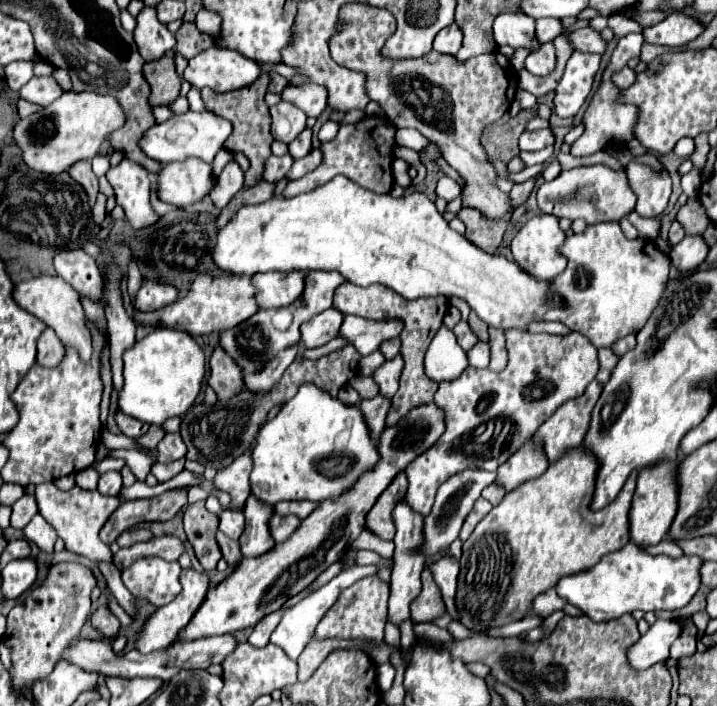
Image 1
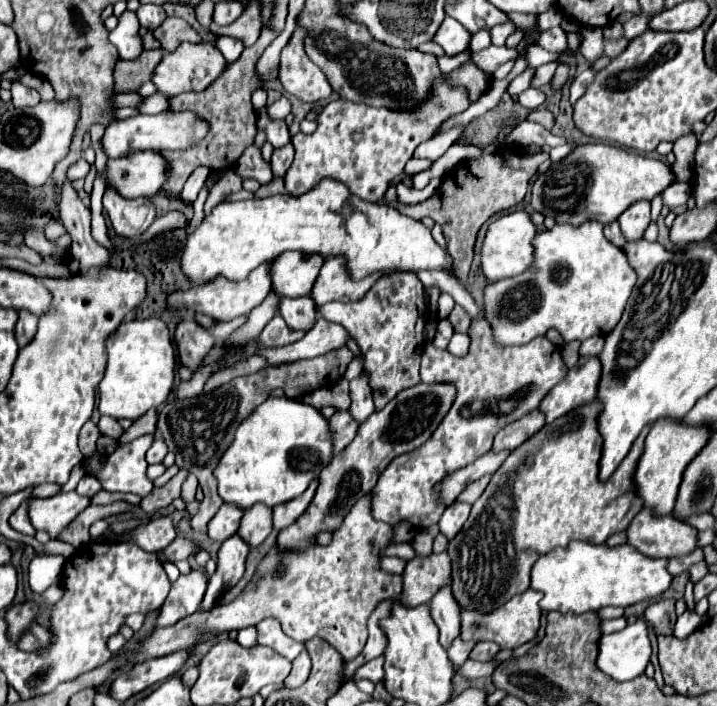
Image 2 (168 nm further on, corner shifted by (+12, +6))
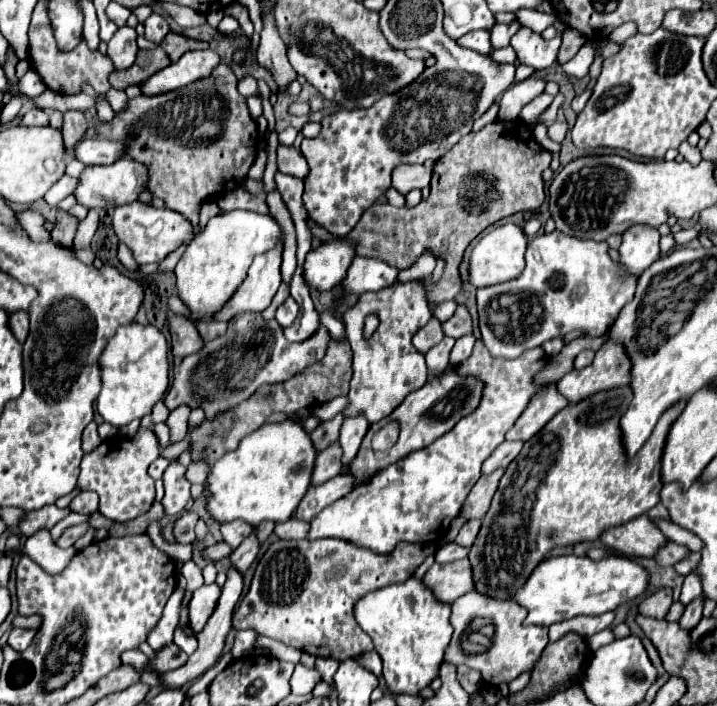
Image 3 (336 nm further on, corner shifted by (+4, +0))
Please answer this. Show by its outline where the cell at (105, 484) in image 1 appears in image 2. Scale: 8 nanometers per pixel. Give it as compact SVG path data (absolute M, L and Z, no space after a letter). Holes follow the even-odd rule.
M86 473L86 475L80 479L76 491L78 491L80 495L88 495L88 497L92 497L92 495L96 495L96 493L100 491L100 481L96 481L92 473Z

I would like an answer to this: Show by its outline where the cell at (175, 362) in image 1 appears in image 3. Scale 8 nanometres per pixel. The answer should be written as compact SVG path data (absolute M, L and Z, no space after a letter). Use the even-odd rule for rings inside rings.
M130 323L120 327L108 341L98 361L102 389L96 399L96 411L114 427L124 427L134 419L150 415L156 401L168 391L168 343L154 325Z

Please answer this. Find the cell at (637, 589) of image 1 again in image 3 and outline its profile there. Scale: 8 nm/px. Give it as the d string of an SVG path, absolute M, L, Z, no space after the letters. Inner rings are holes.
M562 555L544 559L532 571L524 587L516 591L514 601L528 611L524 625L548 627L552 623L572 619L576 615L600 615L606 611L614 611L618 605L646 595L646 587L648 587L648 571L636 559L604 557L600 561L592 561L588 557Z

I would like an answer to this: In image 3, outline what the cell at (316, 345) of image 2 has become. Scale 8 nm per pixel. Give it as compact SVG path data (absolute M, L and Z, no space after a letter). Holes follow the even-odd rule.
M248 311L248 315L236 315L236 319L232 319L228 323L228 329L226 329L226 333L222 337L212 339L212 341L204 341L204 347L200 351L196 351L194 355L184 357L184 361L178 367L174 367L174 371L172 371L172 387L168 387L170 391L164 397L164 405L170 411L174 411L180 405L188 405L190 409L200 407L204 411L206 419L214 419L218 413L230 411L238 403L246 401L260 385L288 381L298 371L302 371L308 365L312 365L314 361L322 359L324 353L326 353L328 339L330 339L328 329L318 327L316 333L310 335L306 341L302 341L302 343L290 343L290 341L284 339L282 327L274 319L266 321L262 317L262 313L250 313L250 311Z

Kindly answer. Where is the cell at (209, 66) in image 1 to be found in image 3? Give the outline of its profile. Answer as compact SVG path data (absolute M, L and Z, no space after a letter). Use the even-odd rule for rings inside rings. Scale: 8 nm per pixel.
M206 49L206 51L188 51L176 63L170 63L144 83L140 83L142 95L162 95L172 89L184 87L194 83L202 77L208 77L212 69L220 63L220 57Z

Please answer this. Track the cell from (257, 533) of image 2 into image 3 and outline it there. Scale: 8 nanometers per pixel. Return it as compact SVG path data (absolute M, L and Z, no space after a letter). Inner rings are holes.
M252 533L248 539L242 541L242 545L240 545L238 549L232 551L232 555L230 555L230 567L238 569L240 573L246 573L246 569L252 565L252 561L254 561L256 555L258 555L258 549L260 549L258 539L256 539L256 535Z

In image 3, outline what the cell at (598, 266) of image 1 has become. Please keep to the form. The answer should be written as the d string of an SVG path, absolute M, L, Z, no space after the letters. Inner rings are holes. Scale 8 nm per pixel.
M560 231L538 235L528 243L526 267L522 275L512 281L482 287L476 291L482 341L494 357L516 359L524 351L540 347L544 341L550 341L554 337L564 337L566 333L576 329L584 331L590 337L600 337L610 331L620 309L632 299L636 281L636 277L624 277L620 267L616 267L616 263L608 257L608 243L576 239Z

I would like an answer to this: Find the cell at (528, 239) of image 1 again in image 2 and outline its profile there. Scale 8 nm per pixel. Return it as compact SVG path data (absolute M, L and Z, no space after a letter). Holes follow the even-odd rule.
M526 211L506 213L500 219L496 219L494 223L490 223L484 243L482 243L482 271L484 271L484 275L490 281L500 281L500 279L508 279L508 277L524 273L524 269L528 269L528 265L532 265L532 257L534 257L532 241L536 235L538 235L536 225L532 223L530 213L526 213Z

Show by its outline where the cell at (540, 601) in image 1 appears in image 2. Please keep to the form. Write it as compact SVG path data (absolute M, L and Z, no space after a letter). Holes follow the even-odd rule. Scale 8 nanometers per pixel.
M528 589L526 593L514 595L508 603L504 603L502 607L498 607L496 611L488 613L488 615L480 615L480 613L472 613L472 611L464 611L462 613L462 639L472 639L472 641L496 641L500 643L502 649L514 649L524 645L526 641L534 639L538 633L538 625L540 625L540 593L536 593L534 589Z

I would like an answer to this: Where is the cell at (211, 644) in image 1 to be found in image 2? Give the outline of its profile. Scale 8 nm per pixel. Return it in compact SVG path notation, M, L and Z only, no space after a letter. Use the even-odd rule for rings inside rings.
M34 623L34 625L28 629L28 633L22 635L18 649L22 649L22 651L44 649L44 647L48 647L48 645L52 643L52 639L54 639L54 633L52 633L50 629Z

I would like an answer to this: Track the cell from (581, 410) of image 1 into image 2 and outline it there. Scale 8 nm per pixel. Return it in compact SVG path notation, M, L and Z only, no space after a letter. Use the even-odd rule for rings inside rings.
M582 357L578 367L572 367L568 377L556 385L540 403L540 411L546 415L546 423L550 425L564 413L586 405L594 399L596 387L600 379L600 359L598 357Z

